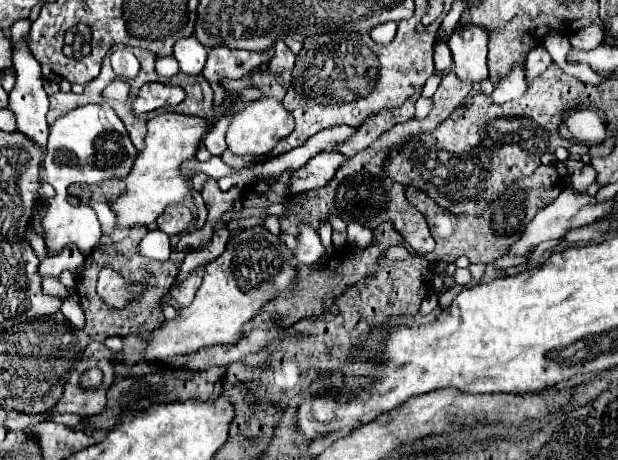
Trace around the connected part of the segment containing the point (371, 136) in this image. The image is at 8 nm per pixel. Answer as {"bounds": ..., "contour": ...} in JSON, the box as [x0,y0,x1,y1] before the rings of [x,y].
{"bounds":[337,92,421,156],"contour":[[[417,92],[415,96],[411,96],[411,98],[409,98],[401,108],[397,108],[397,110],[383,110],[383,112],[379,112],[379,114],[367,118],[367,120],[359,126],[359,130],[357,130],[345,144],[341,144],[337,150],[343,152],[345,156],[355,156],[359,150],[367,148],[375,138],[379,138],[381,132],[393,128],[393,126],[399,124],[399,122],[411,120],[413,114],[415,114],[415,102],[417,102],[419,96],[421,96],[421,92]]]}

